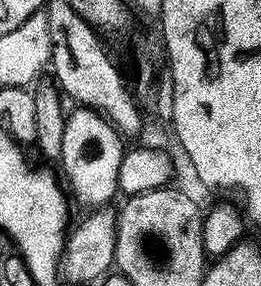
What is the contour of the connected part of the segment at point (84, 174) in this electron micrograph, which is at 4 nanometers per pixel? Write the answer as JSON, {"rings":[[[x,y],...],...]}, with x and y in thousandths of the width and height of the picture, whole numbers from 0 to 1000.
{"rings":[[[295,371],[287,385],[280,402],[272,392],[249,413],[222,570],[226,580],[245,580],[241,622],[272,692],[287,706],[295,696],[326,731],[364,731],[425,713],[444,696],[441,682],[452,682],[456,580],[467,577],[483,531],[483,500],[441,434],[406,406],[330,371]]]}

